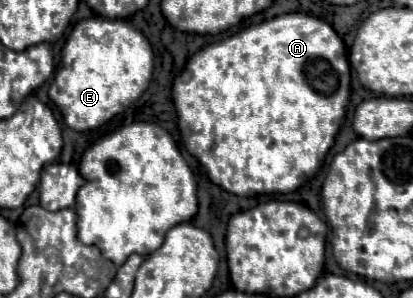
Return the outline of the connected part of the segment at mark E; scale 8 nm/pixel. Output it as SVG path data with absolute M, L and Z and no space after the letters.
M89 17L73 27L61 51L61 65L57 67L55 79L51 83L51 101L59 107L65 123L71 129L89 131L107 123L111 117L123 113L131 103L135 103L141 97L141 93L149 87L151 73L153 73L153 51L141 31L137 31L131 23L121 19Z

